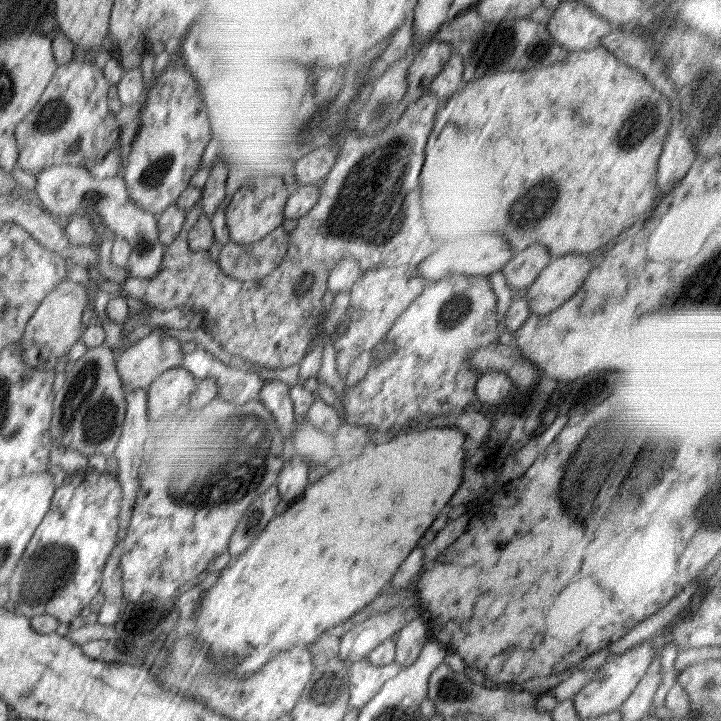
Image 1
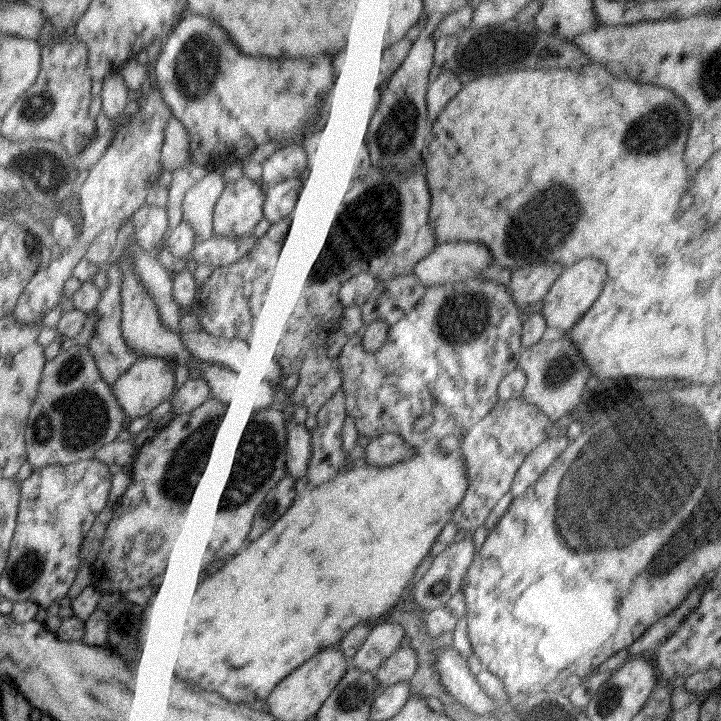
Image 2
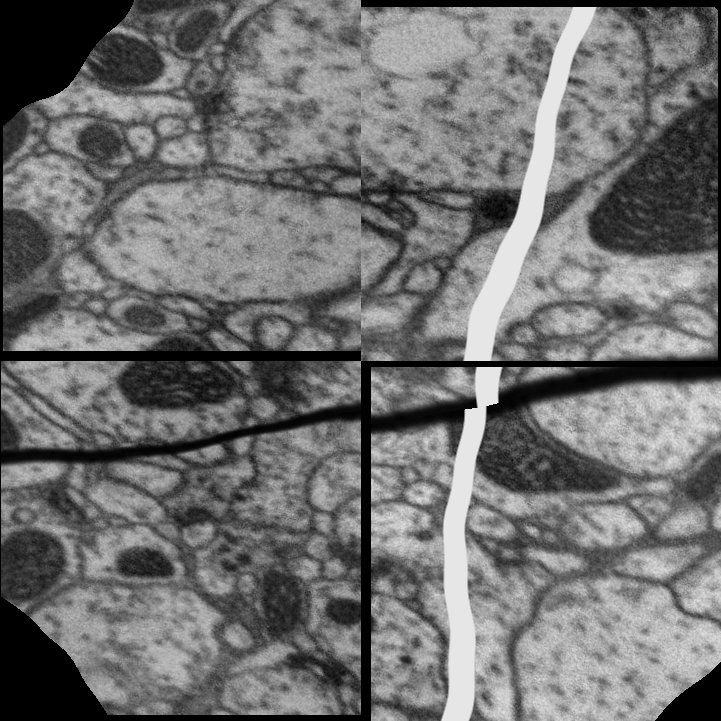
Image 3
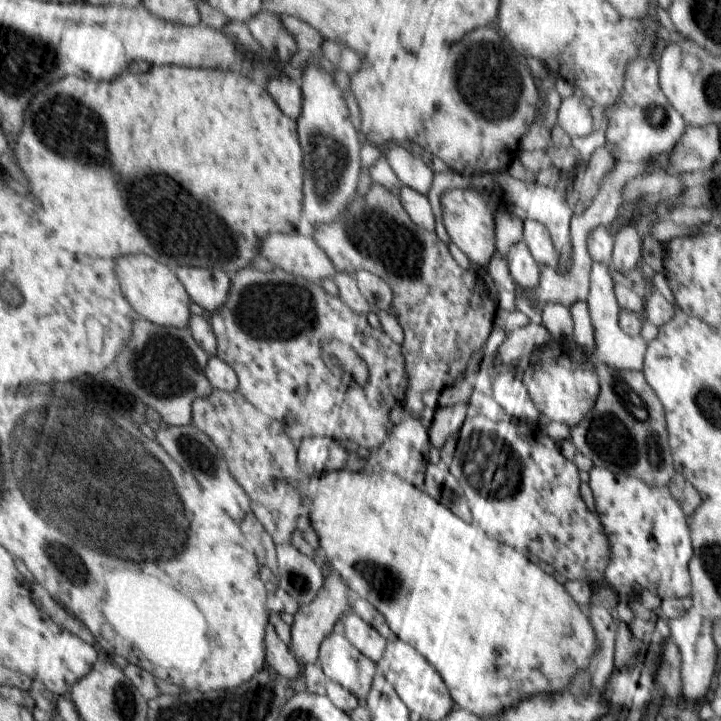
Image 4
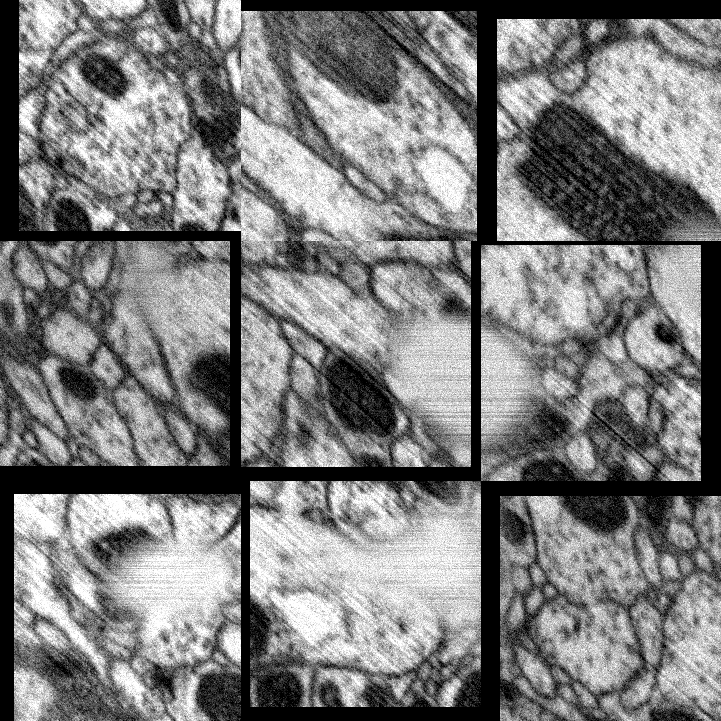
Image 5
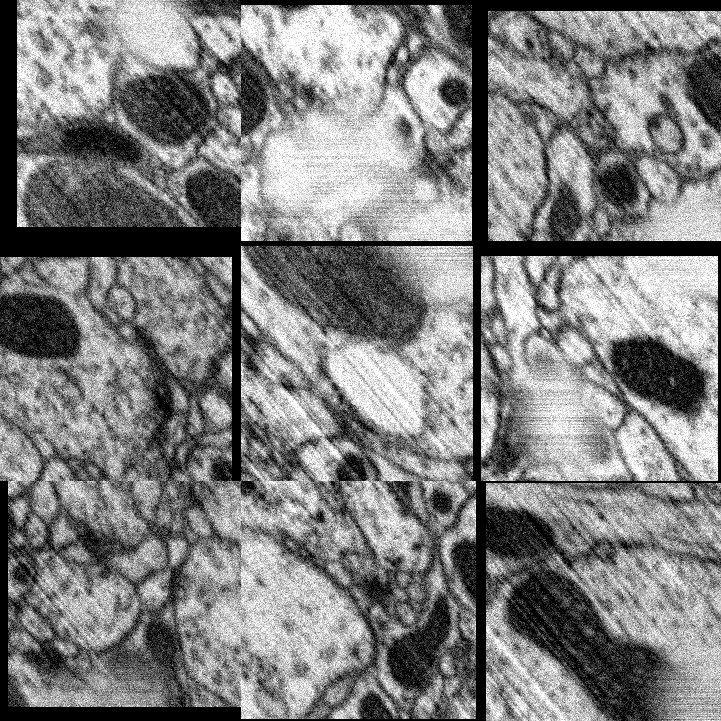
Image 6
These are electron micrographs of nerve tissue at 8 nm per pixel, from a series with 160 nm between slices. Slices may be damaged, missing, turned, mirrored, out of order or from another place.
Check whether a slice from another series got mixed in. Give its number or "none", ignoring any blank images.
none

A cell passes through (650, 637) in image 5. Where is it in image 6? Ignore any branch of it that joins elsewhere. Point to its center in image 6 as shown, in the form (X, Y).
(149, 555)

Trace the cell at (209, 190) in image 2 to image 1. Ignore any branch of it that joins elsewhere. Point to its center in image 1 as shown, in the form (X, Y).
(214, 192)

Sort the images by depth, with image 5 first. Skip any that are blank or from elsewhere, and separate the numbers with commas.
5, 6, 4, 2, 1, 3

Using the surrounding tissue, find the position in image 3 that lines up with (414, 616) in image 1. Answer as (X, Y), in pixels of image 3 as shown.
(215, 131)

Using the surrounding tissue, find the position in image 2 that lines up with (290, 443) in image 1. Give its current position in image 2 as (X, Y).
(297, 445)

